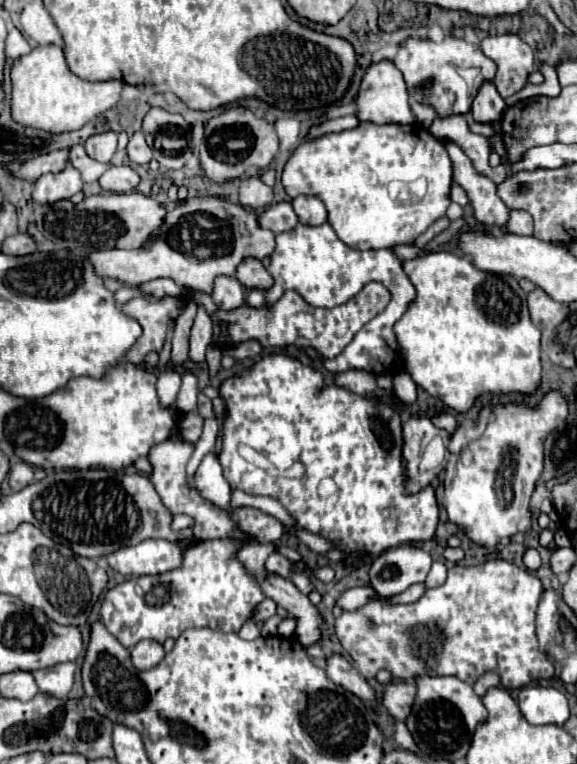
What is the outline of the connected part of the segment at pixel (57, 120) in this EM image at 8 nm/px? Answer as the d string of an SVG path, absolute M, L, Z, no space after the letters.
M58 45L34 47L28 55L14 59L12 71L12 119L22 127L44 129L48 133L68 133L82 129L90 119L114 107L122 93L122 81L76 81L68 69L64 51Z

